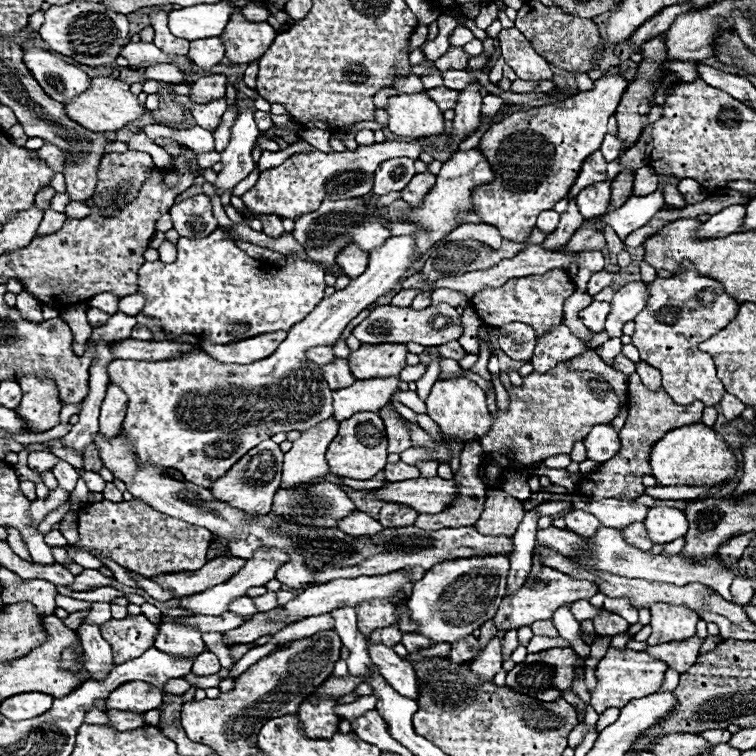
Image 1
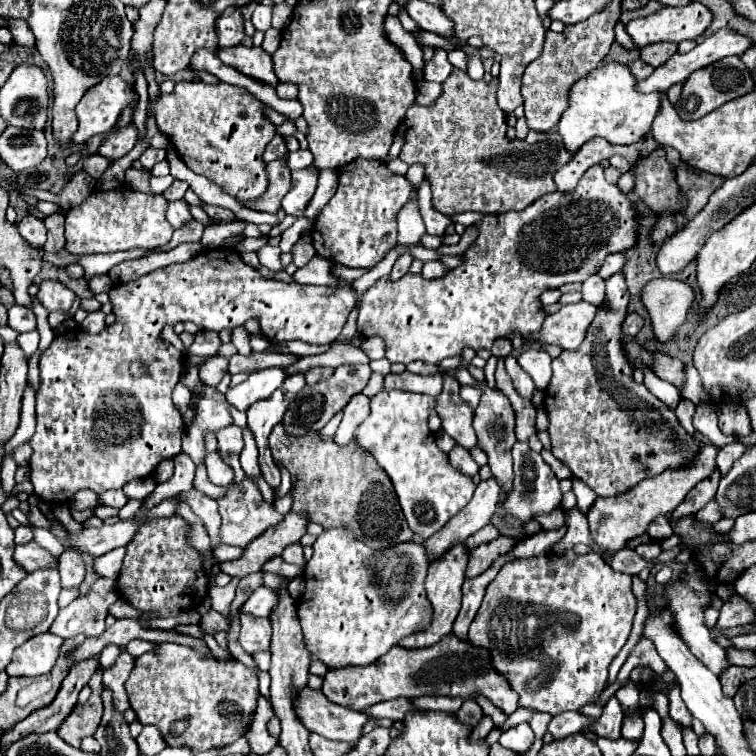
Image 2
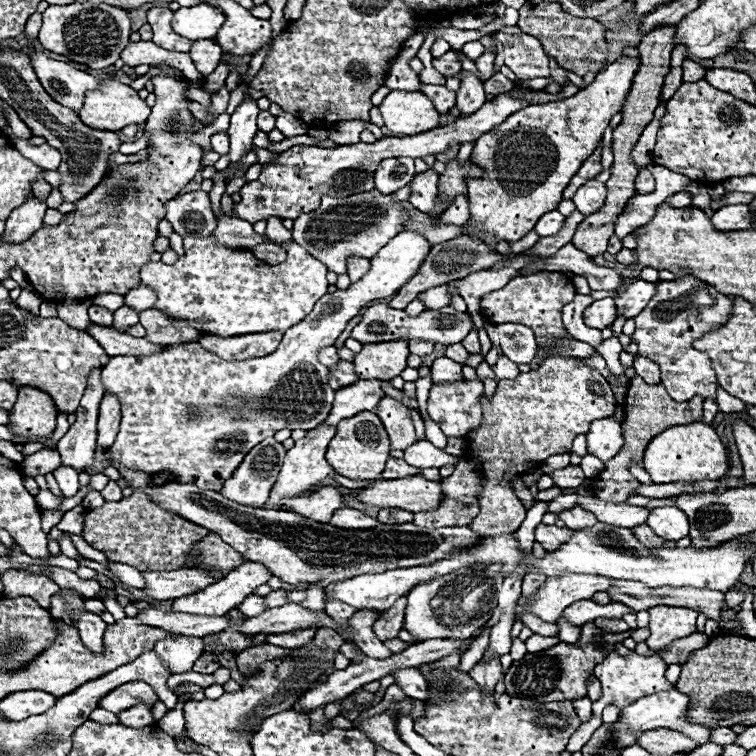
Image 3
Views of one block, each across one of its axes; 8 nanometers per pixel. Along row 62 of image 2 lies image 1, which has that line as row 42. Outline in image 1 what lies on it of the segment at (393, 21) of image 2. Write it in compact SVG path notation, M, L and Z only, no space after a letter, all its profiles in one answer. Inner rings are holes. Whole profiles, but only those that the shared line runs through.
M418 24L414 34L412 34L412 38L410 38L410 50L422 46L426 42L426 38L428 38L428 26L426 24Z

